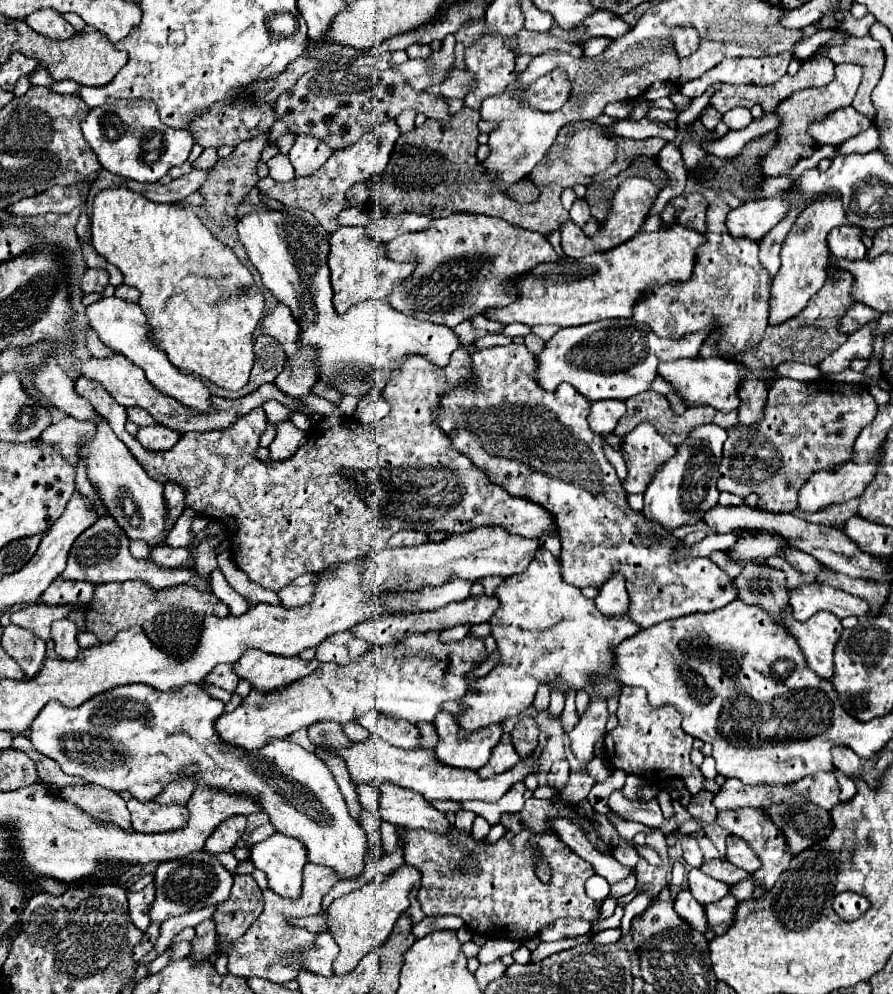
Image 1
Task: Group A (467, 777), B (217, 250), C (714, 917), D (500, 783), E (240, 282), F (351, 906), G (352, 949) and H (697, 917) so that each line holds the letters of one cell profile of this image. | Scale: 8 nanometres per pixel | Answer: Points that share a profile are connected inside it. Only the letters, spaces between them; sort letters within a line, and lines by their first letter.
A D
B E
C
F G
H

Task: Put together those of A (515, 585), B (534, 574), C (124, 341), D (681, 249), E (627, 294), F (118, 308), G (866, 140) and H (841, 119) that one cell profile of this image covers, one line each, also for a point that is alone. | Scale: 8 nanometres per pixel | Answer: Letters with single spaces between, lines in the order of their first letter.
A B
C F
D E
G
H

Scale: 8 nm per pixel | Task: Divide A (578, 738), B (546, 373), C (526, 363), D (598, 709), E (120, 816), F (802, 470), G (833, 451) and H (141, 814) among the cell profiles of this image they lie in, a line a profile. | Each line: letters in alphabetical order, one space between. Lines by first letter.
A D
B
C
E
F G
H

